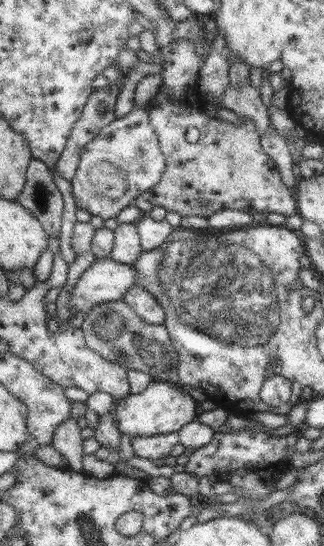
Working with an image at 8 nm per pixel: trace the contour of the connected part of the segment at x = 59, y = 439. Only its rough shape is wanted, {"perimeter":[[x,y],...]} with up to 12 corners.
{"perimeter":[[73,418],[54,428],[51,446],[66,467],[82,470],[82,440]]}

